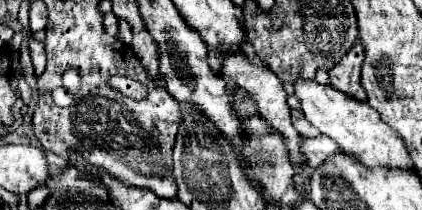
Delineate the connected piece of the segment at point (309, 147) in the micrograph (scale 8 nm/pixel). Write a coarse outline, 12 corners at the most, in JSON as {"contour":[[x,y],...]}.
{"contour":[[325,135],[301,137],[301,155],[317,167],[339,147]]}

